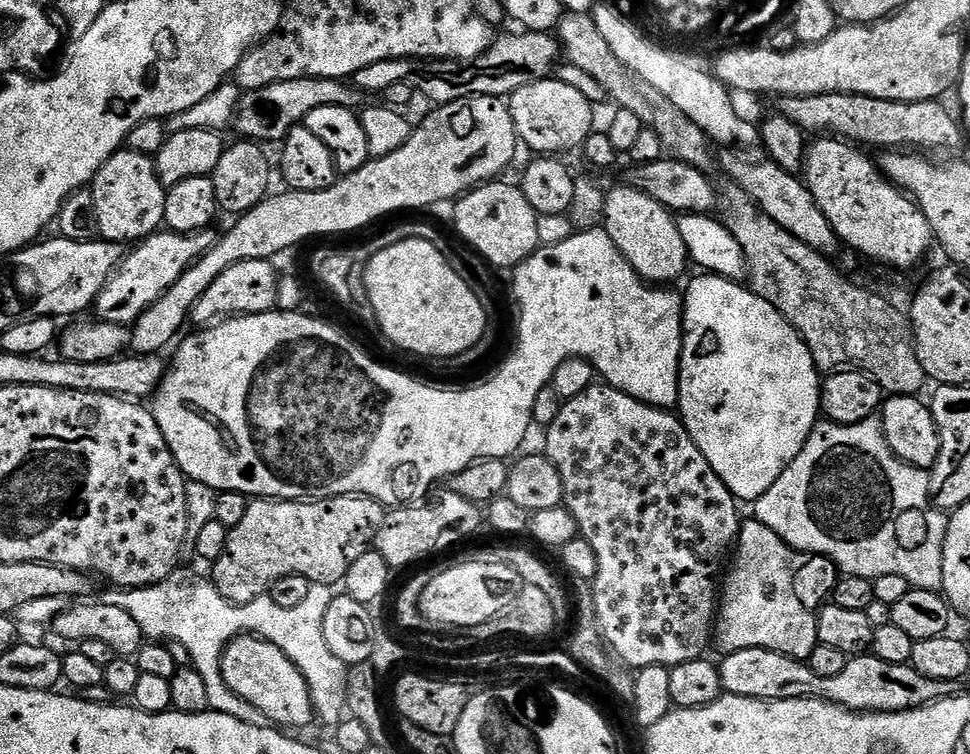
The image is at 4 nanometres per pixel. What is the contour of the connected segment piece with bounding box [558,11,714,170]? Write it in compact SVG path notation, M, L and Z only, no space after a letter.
M565 11L558 25L558 43L567 63L578 66L578 70L583 70L585 74L590 74L590 78L597 79L608 92L608 100L614 102L616 108L625 108L638 114L645 128L655 132L663 147L675 159L695 168L711 169L711 164L714 164L714 148L708 135L698 126L694 126L694 122L690 122L690 118L686 118L686 114L682 114L682 110L678 110L678 106L674 106L674 102L666 98L666 94L661 94L654 86L650 86L646 78L634 74L630 66L625 66L612 53L609 44L602 39L602 33L591 14Z

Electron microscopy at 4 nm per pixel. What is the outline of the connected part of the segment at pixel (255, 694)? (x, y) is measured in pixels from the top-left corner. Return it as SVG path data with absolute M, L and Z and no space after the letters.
M251 634L234 637L222 654L222 678L238 698L262 710L268 721L281 729L304 728L313 723L312 695L306 686L306 678L302 678L298 666L268 640Z

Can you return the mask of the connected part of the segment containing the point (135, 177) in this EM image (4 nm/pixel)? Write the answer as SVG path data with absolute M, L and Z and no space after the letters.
M131 150L115 152L100 167L90 187L94 194L94 210L98 214L99 239L127 245L128 240L148 239L164 224L166 189L158 178L153 157Z

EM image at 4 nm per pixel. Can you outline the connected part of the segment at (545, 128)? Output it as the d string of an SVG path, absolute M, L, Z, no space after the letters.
M549 78L546 80L535 80L530 82L530 86L522 86L514 90L511 96L507 97L506 103L510 110L510 118L514 118L516 134L521 145L533 148L536 154L564 154L571 148L579 149L583 145L584 139L594 130L592 124L592 112L594 105L586 98L582 98L579 90L574 90L574 86L566 86L558 78Z

